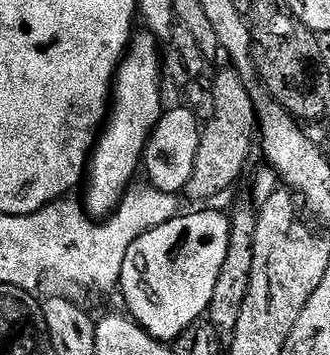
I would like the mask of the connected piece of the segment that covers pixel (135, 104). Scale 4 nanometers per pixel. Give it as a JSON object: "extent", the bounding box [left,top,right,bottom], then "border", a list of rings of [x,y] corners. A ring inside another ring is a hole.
{"extent":[83,31,163,219],"border":[[[148,31],[138,32],[130,41],[121,66],[117,69],[111,90],[111,112],[93,147],[87,170],[83,208],[94,219],[104,219],[116,210],[124,199],[125,192],[134,184],[136,177],[133,176],[142,168],[149,135],[163,112],[161,77],[163,78],[163,53],[158,40]]]}

